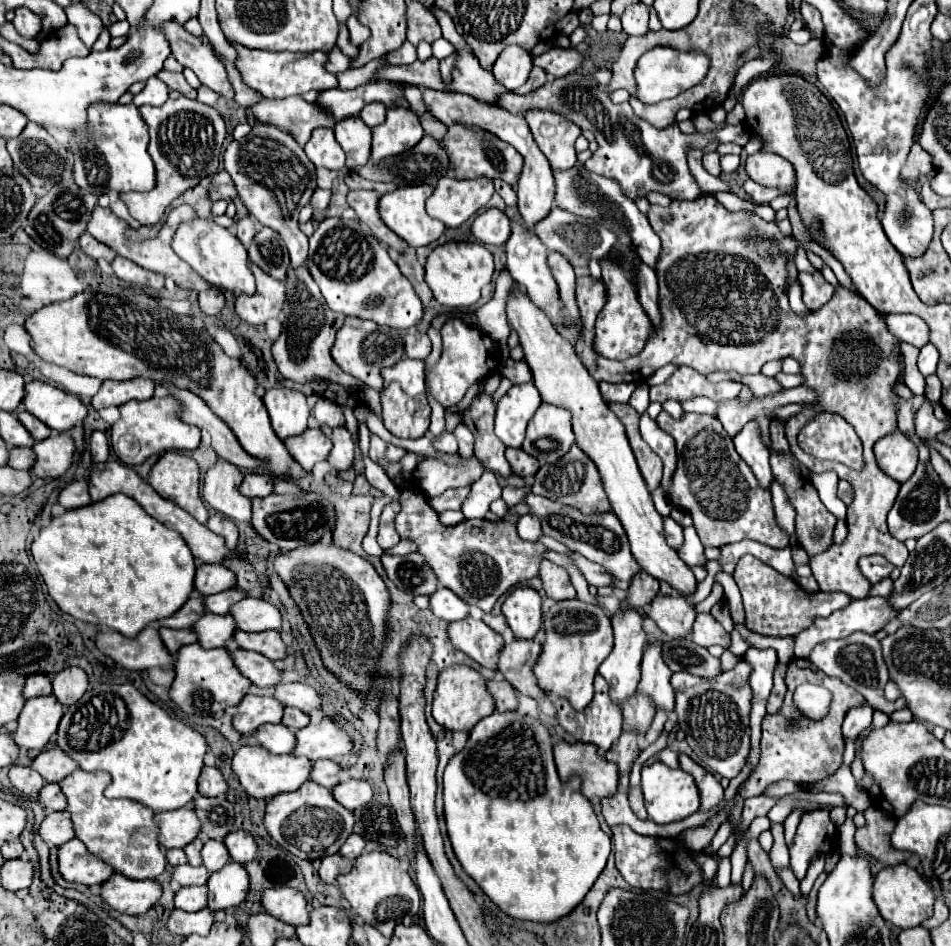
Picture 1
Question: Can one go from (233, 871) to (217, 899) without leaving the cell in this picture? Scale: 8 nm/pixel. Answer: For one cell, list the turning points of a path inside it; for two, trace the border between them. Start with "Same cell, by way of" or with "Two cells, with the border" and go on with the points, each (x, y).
Same cell, by way of (221, 891)

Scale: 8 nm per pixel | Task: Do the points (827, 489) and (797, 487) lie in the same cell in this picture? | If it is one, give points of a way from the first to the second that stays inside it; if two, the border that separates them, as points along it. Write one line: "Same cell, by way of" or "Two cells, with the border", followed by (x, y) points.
Two cells, with the border (807, 477), (813, 483), (813, 486), (818, 490), (822, 503), (824, 503), (824, 505), (837, 517), (837, 520)

